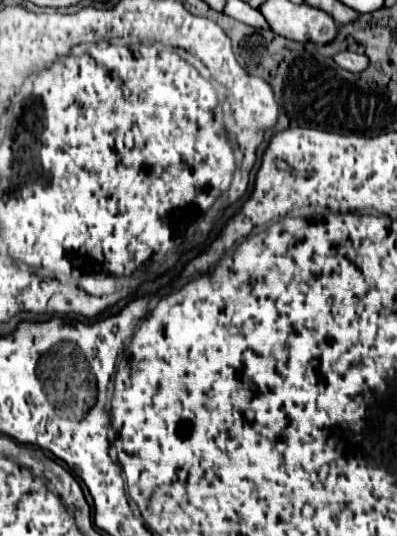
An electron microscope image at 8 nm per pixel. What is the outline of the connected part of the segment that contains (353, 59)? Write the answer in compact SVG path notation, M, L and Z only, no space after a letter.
M338 52L334 56L334 62L348 72L362 72L368 66L368 58L356 52Z

